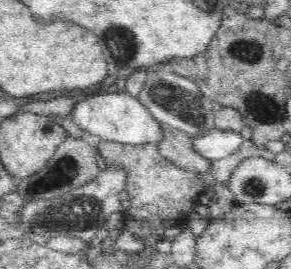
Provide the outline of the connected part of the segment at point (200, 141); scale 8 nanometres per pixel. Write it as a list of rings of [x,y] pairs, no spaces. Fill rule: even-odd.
[[[212,129],[204,135],[192,137],[193,150],[209,161],[228,157],[240,149],[244,139],[238,132]]]

